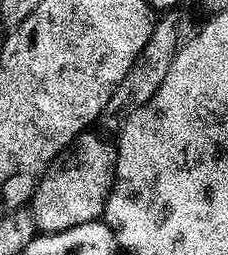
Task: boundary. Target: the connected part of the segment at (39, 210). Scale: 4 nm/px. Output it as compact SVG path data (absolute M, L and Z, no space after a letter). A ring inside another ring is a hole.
M83 132L46 167L38 179L32 199L32 213L39 231L43 234L64 232L80 224L97 222L105 215L106 198L114 180L116 146L105 142L94 132Z

